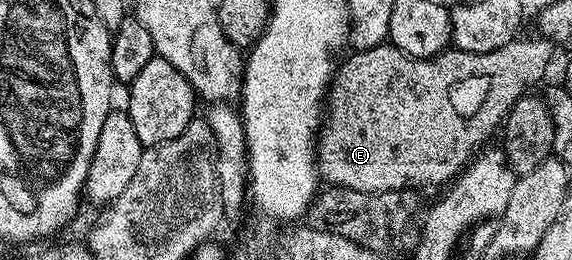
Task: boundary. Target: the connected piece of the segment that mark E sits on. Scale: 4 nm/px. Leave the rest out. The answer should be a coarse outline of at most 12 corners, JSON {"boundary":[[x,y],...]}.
{"boundary":[[555,44],[335,70],[327,184],[449,184],[545,77]]}

